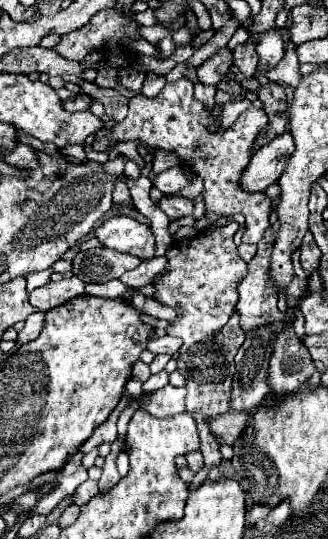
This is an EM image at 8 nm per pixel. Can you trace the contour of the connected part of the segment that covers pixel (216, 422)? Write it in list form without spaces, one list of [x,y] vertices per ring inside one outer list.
[[[231,409],[223,415],[207,417],[207,425],[211,429],[211,435],[219,443],[227,443],[227,445],[235,443],[235,439],[243,433],[247,423],[251,423],[251,415],[249,413],[239,413],[235,409]]]

